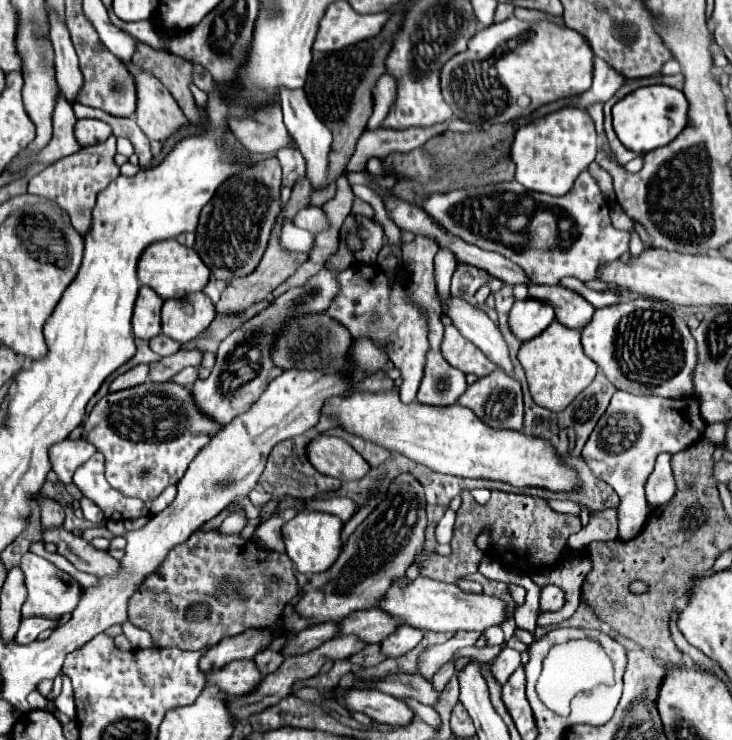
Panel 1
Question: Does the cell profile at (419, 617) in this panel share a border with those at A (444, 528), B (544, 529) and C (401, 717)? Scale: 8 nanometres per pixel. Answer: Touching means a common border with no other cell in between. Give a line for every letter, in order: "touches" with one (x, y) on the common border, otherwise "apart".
A: apart
B: touches (436, 579)
C: apart

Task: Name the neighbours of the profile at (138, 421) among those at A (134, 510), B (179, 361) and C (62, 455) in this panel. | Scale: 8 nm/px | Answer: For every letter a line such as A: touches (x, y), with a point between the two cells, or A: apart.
A: touches (123, 493)
B: touches (159, 382)
C: touches (91, 442)

